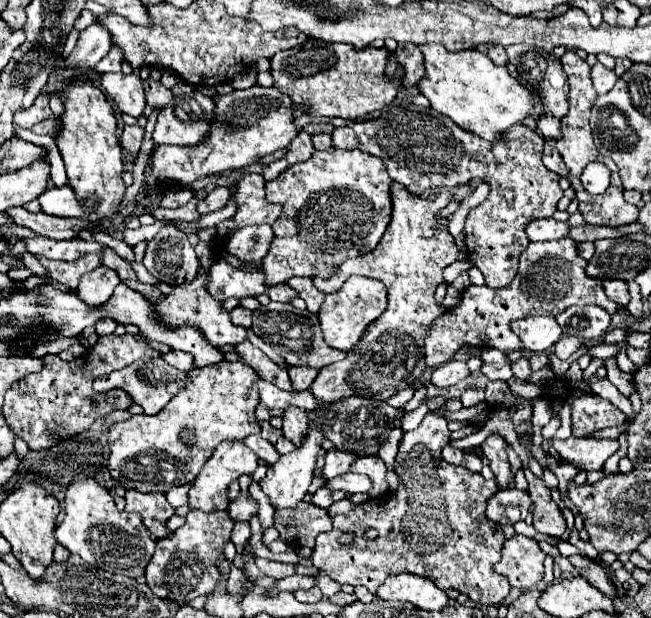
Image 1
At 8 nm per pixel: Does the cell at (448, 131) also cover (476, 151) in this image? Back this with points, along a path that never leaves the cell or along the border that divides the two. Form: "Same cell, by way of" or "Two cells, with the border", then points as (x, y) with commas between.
Same cell, by way of (455, 129), (466, 142)

